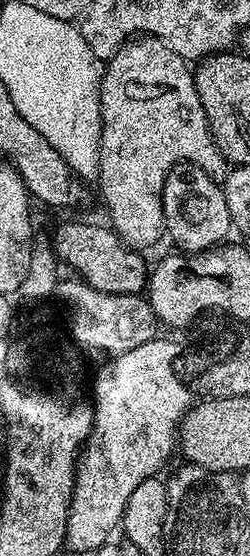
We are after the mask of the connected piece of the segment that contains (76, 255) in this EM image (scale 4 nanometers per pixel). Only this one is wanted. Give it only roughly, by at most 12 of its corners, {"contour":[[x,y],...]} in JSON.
{"contour":[[62,222],[54,253],[104,293],[145,291],[148,262],[109,225]]}

